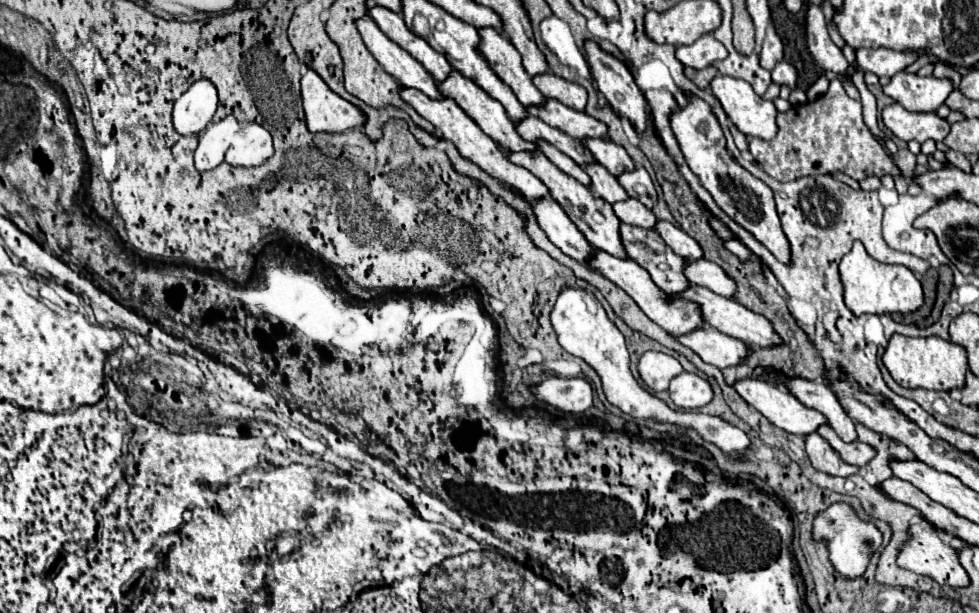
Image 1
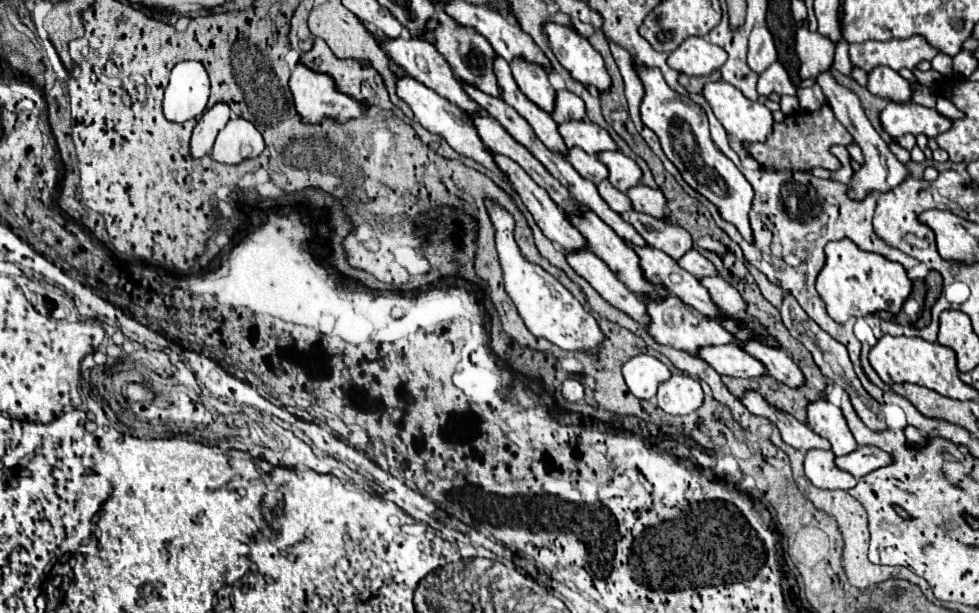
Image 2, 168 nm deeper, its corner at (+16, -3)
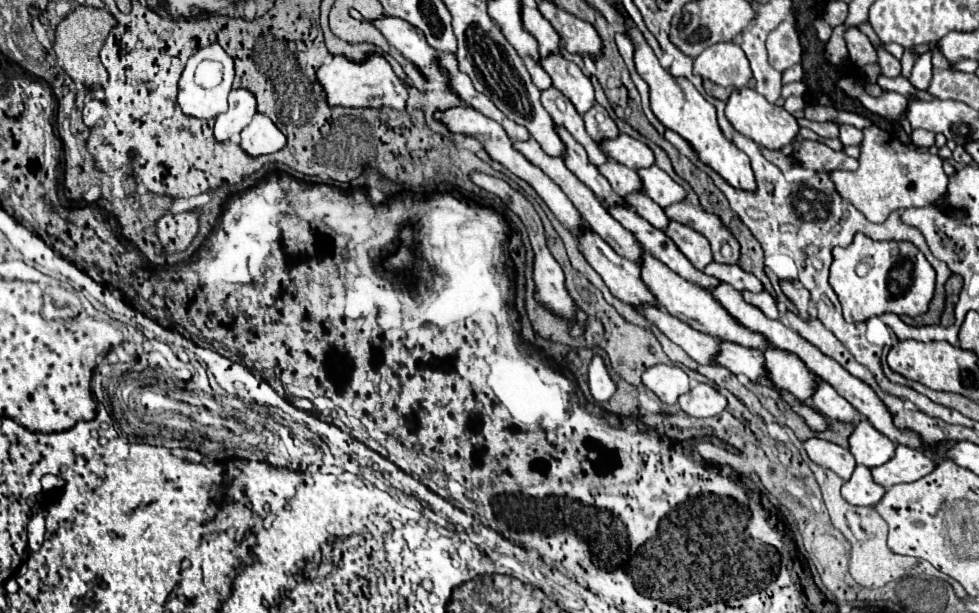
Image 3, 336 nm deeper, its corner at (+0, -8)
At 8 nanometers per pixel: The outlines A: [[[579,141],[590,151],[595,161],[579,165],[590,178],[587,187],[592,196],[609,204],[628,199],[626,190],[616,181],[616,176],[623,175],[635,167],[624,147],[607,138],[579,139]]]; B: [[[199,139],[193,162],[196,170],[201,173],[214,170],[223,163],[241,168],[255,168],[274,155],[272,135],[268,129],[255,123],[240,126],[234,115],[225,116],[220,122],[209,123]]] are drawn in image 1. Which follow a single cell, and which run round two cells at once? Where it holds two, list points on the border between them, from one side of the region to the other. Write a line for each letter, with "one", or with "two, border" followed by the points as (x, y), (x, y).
A: two, border (595, 161), (600, 163), (615, 177)
B: two, border (240, 126), (228, 144), (224, 154), (225, 162)

